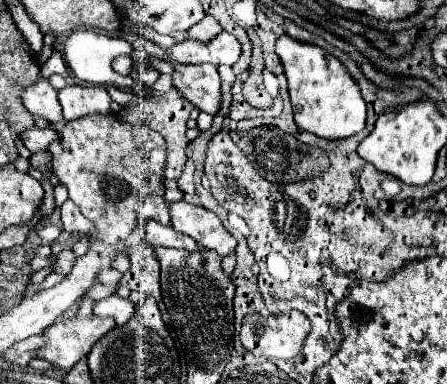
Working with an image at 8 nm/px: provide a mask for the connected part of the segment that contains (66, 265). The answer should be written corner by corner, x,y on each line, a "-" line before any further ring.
63,251
57,255
57,261
53,263
53,273
59,273
59,275
67,275
73,267
73,261
75,257
71,255
71,251

